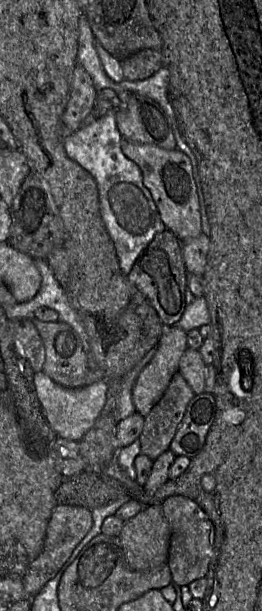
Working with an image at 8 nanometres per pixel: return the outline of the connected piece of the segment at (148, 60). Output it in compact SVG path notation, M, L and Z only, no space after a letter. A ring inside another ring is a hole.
M143 49L120 61L124 79L145 80L163 66L161 50Z

